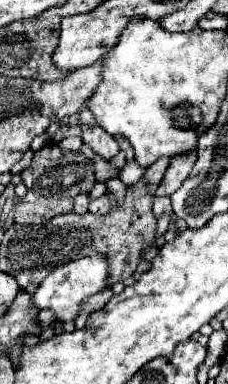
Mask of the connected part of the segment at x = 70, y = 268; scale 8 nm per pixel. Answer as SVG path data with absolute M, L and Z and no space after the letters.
M92 253L88 257L82 257L82 259L76 259L76 261L70 261L62 267L56 267L50 271L50 275L42 281L42 285L36 289L32 301L38 309L50 309L56 313L58 321L74 321L76 315L78 315L78 309L80 309L80 303L102 291L106 287L106 279L108 279L108 259L98 255L98 253Z

